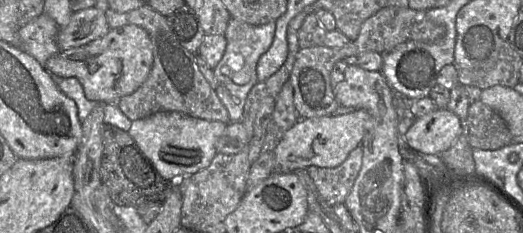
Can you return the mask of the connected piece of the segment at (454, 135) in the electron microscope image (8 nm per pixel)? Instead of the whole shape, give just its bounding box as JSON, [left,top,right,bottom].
[405,108,463,157]

